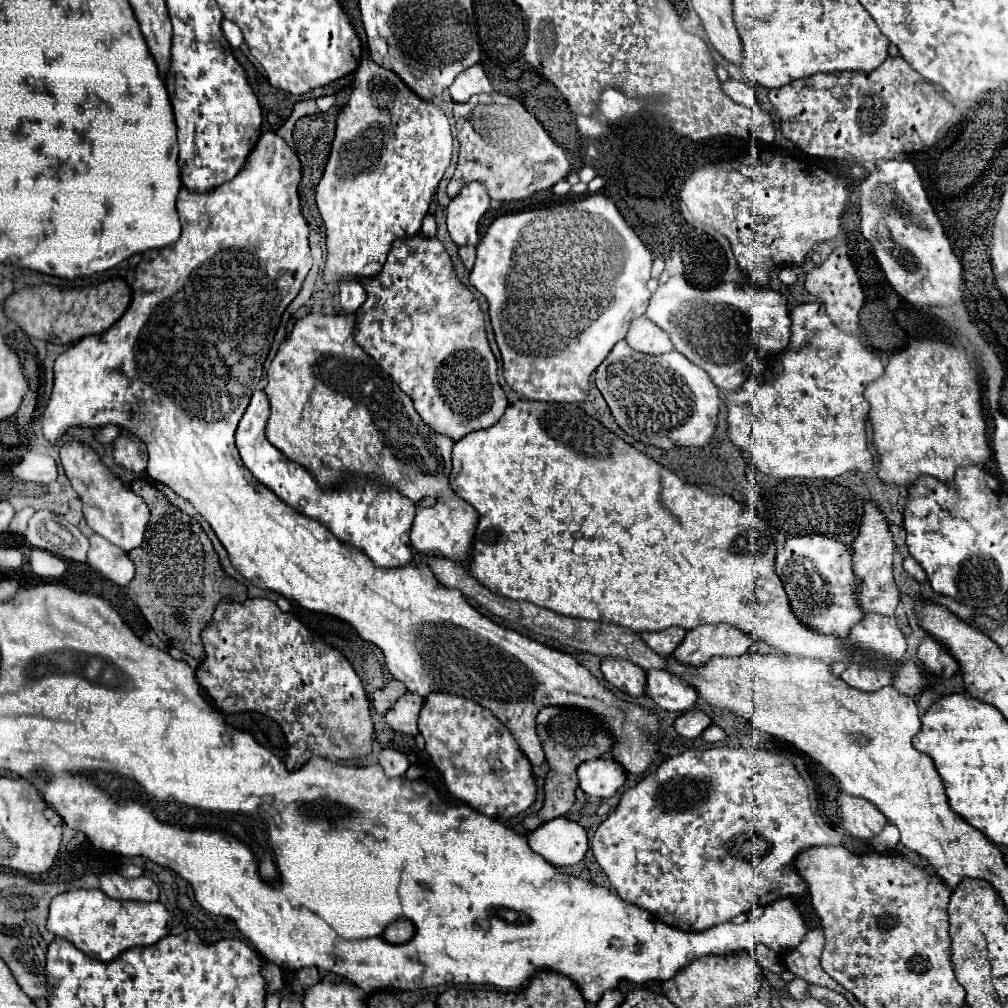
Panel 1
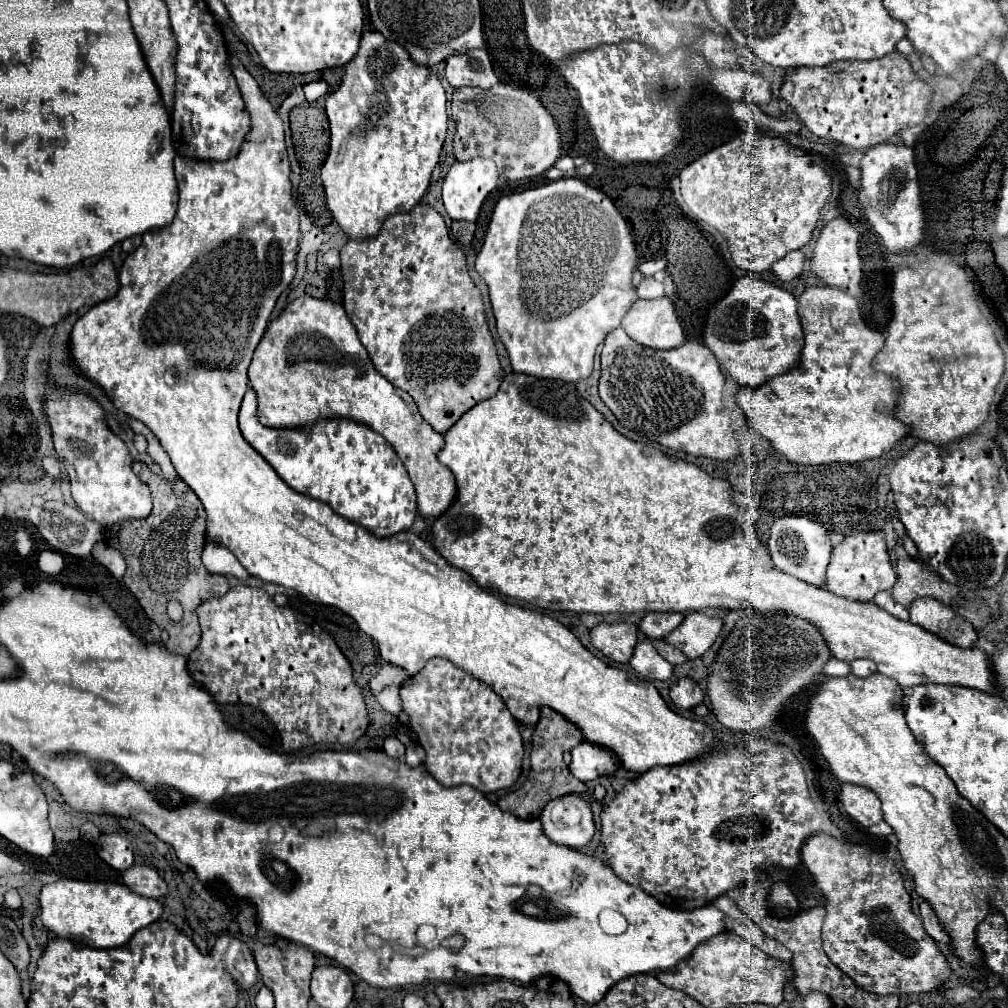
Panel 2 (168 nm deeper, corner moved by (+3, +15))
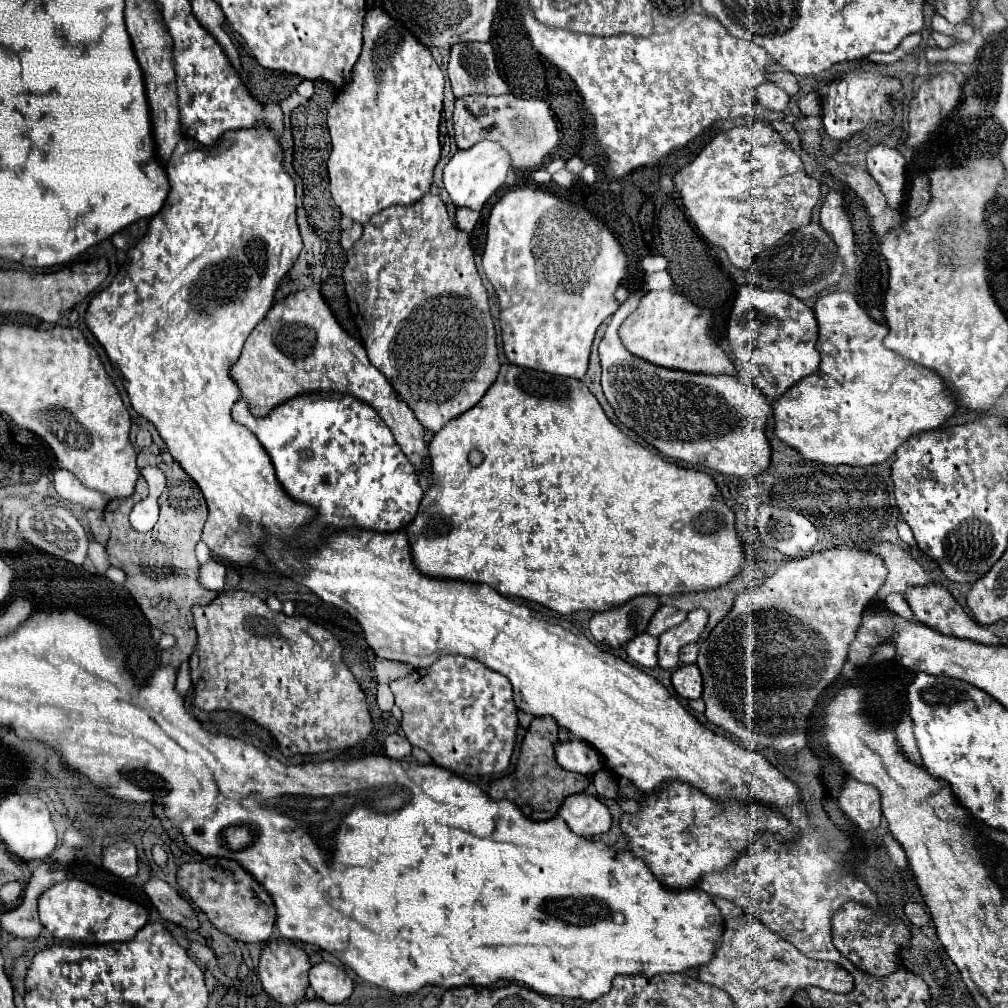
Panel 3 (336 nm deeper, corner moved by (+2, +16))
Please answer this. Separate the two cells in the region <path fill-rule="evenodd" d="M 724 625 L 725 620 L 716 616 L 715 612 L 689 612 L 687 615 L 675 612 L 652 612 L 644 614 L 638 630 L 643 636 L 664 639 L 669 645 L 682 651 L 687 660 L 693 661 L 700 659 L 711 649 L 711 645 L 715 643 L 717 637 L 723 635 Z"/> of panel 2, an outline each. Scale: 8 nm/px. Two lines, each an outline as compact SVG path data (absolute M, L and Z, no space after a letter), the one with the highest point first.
M689 612L677 629L664 640L682 651L687 660L693 661L705 655L717 637L723 635L725 620L715 612Z
M652 612L646 613L638 625L639 633L650 638L664 639L679 627L685 618L684 613Z

